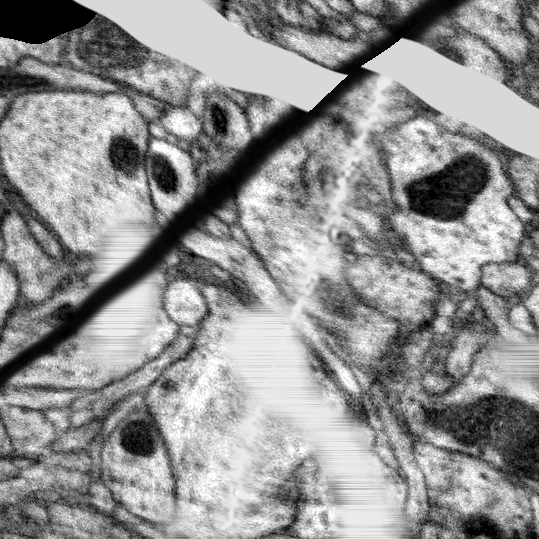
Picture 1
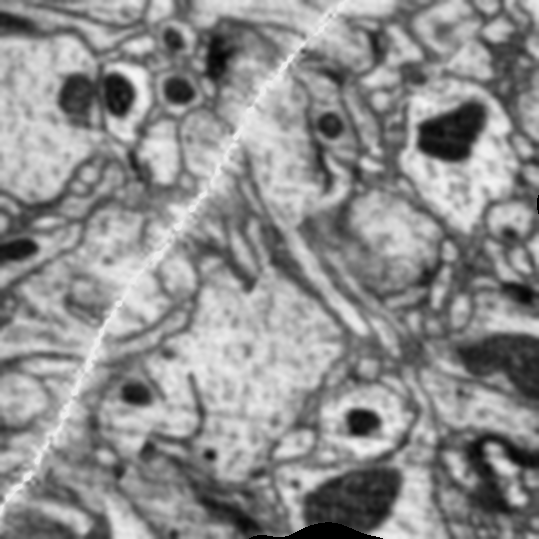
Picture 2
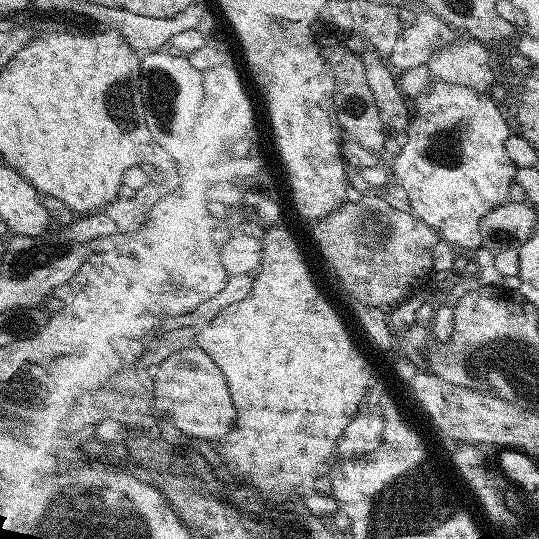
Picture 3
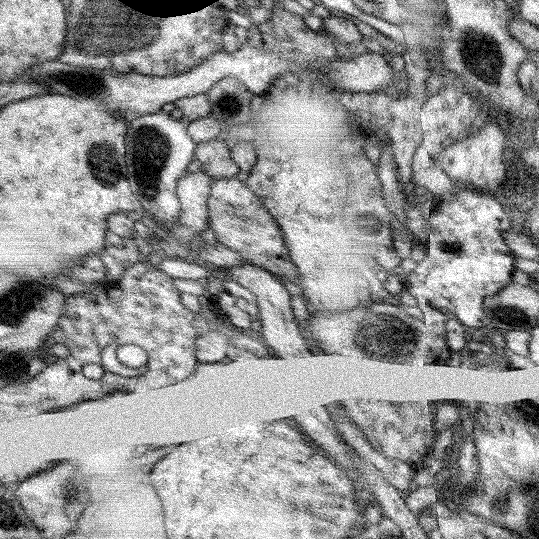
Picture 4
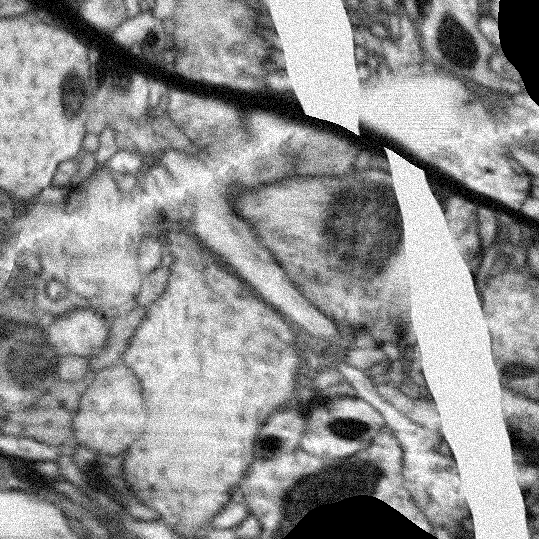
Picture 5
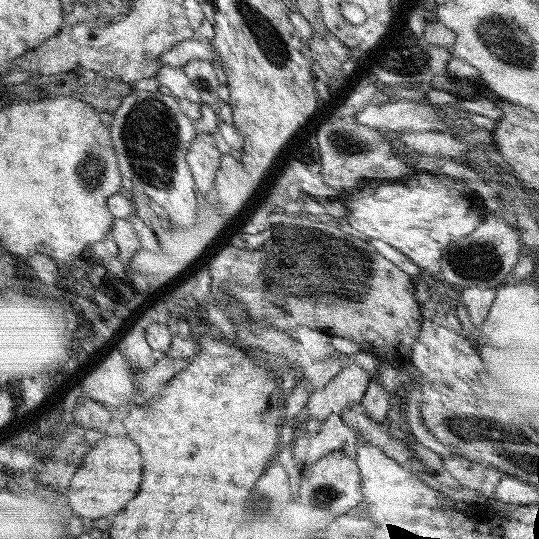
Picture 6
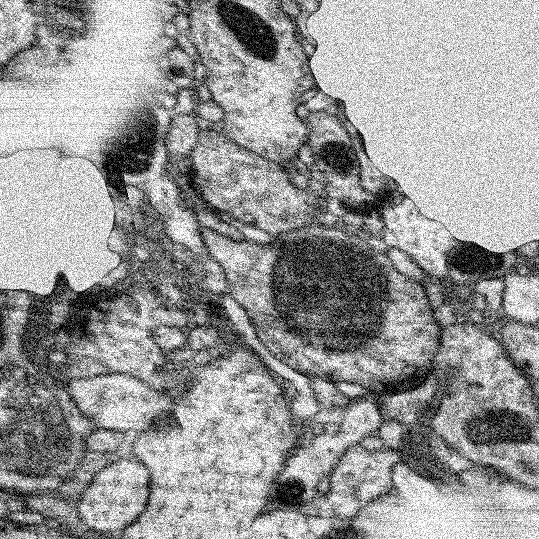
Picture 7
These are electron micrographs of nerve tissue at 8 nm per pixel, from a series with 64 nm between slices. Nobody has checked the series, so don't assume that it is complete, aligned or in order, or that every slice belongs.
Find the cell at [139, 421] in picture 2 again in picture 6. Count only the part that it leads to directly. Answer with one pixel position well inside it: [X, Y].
[110, 476]

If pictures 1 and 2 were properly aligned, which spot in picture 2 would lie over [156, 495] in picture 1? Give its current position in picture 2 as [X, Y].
[185, 412]

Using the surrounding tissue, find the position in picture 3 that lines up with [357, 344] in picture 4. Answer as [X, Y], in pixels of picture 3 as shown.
[339, 241]

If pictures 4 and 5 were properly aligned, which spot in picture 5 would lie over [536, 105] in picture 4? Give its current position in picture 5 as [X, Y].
[511, 81]

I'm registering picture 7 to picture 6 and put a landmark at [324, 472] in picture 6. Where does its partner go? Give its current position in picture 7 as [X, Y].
[351, 460]

